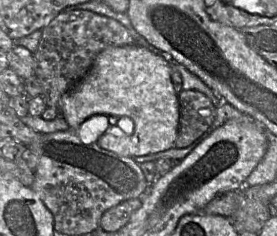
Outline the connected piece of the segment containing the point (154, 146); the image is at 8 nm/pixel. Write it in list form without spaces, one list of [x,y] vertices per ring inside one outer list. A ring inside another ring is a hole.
[[[137,44],[106,48],[98,54],[88,73],[71,90],[66,92],[61,97],[59,116],[62,116],[66,120],[66,122],[70,127],[69,129],[78,130],[77,134],[79,134],[79,128],[80,128],[80,134],[82,134],[81,131],[83,129],[84,131],[89,130],[89,127],[91,127],[92,125],[95,125],[95,126],[97,126],[98,124],[104,125],[104,132],[97,139],[98,145],[105,150],[114,152],[124,157],[133,158],[136,156],[144,156],[144,155],[159,153],[159,152],[171,149],[175,147],[175,140],[177,138],[178,127],[179,127],[179,117],[180,117],[180,107],[179,107],[178,95],[174,90],[172,80],[171,80],[170,65],[163,57]],[[122,117],[128,117],[133,121],[134,130],[130,135],[126,134],[124,131],[122,131],[122,129],[118,125],[116,125],[116,123],[118,122],[118,118],[122,118]]]

